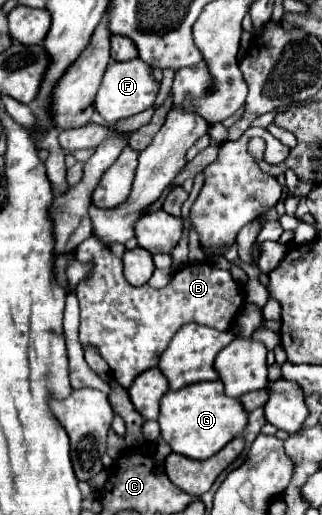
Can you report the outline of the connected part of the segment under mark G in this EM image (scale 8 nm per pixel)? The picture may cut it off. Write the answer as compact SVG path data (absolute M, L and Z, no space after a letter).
M222 380L196 382L182 390L168 390L160 404L160 434L176 454L206 460L222 450L232 438L242 434L248 424L248 412L238 398L224 394Z

